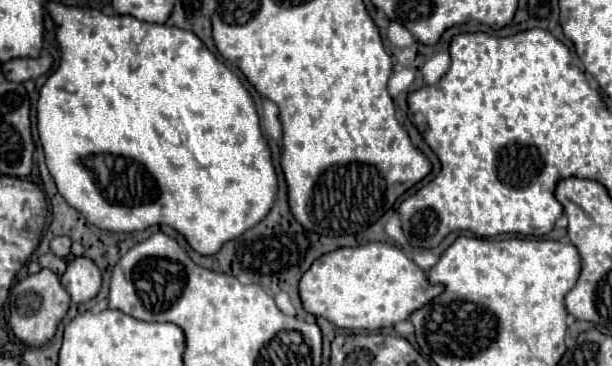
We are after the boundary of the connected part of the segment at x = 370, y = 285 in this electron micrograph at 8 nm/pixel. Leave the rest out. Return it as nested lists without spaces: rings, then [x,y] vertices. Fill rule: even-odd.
[[[389,243],[339,247],[319,257],[299,281],[299,295],[307,313],[323,317],[337,327],[367,331],[393,327],[437,297],[441,289],[431,285],[425,273],[401,249]]]

